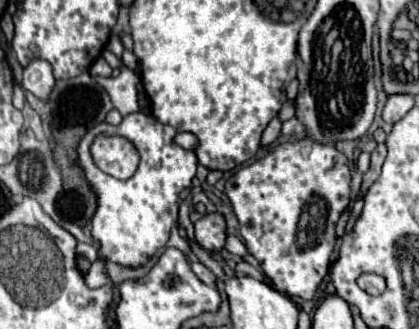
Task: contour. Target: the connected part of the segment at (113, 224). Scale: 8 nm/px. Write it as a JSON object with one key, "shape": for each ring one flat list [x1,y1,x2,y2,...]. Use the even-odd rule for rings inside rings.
{"shape":[[133,112,123,116,123,122,119,126,111,126,107,122,93,126,79,142,77,160,83,166,85,176,99,198,91,230,93,238,99,242,99,254,97,260,91,264,91,270,85,274,85,282,89,288,99,288,109,282,109,274,105,270,107,262,117,262,125,268,139,268,153,258,157,248,165,246,169,230,173,228,173,224,177,224,177,194,191,186,191,178,197,170,195,152,175,146,173,136,175,128,159,124,155,118,145,116,143,112],[99,134,121,134,137,148,139,166,129,180,117,180,115,176,101,172,97,164,93,164,89,148]]}

